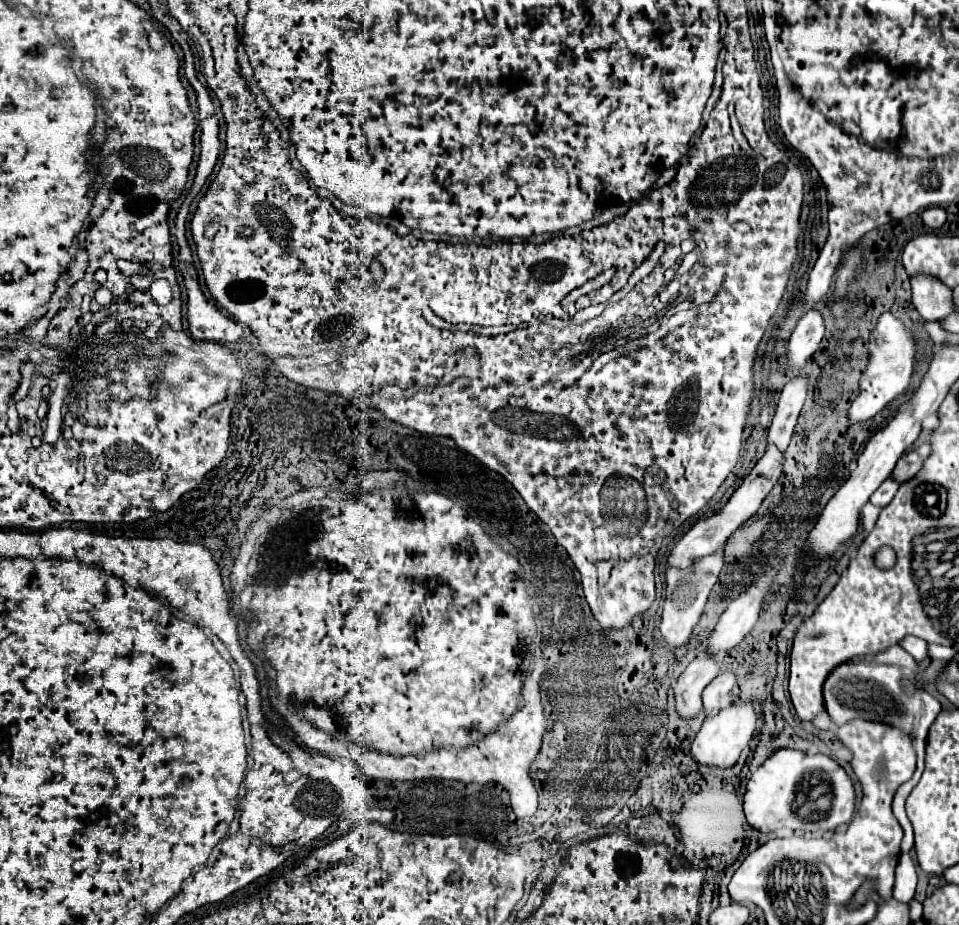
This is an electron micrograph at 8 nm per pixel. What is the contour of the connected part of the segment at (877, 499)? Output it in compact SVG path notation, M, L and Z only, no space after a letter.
M886 478L882 484L880 484L880 488L872 494L872 498L870 498L870 502L874 504L874 506L878 506L878 508L884 508L886 504L890 504L890 500L894 498L894 494L896 494L896 490L898 490L898 482L894 482L892 478Z

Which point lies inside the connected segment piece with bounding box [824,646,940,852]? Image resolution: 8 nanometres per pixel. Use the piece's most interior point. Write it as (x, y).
(868, 687)

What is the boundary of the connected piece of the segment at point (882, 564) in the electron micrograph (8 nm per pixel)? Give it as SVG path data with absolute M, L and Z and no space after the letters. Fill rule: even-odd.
M884 546L884 548L880 548L878 552L876 552L876 558L874 558L874 562L876 562L876 566L878 568L892 568L894 564L896 564L896 552L888 546Z

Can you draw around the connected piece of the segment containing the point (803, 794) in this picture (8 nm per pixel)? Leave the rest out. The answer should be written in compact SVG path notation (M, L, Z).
M776 750L748 780L744 814L752 828L774 832L780 828L826 832L848 824L854 814L854 784L828 756L806 756L798 750Z

